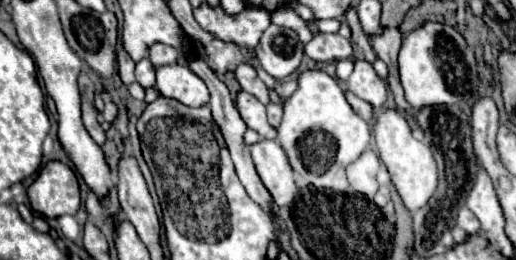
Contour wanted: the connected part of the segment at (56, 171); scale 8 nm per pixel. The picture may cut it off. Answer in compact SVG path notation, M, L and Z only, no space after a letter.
M52 160L28 188L28 198L32 210L46 218L58 218L62 214L74 216L80 208L78 178L70 166Z

